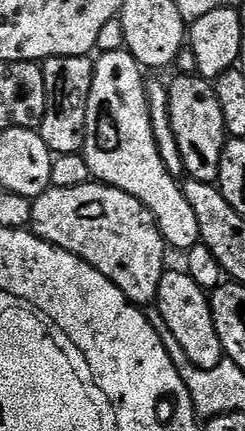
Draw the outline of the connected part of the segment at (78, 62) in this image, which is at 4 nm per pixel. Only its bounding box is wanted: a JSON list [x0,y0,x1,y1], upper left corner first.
[39,56,94,155]

